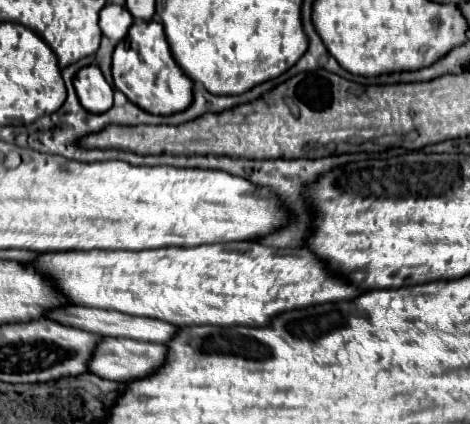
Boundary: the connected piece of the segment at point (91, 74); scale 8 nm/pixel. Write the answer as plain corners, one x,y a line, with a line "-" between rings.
91,64
81,68
73,84
77,90
79,102
89,112
105,112
113,106
113,88
107,84
99,66

